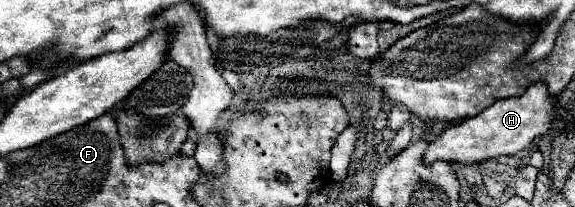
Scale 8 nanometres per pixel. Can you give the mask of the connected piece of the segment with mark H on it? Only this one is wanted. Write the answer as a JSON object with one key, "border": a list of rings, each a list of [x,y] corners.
{"border":[[[534,83],[520,97],[500,99],[488,109],[484,109],[480,115],[464,119],[458,125],[452,125],[442,133],[438,133],[430,141],[422,161],[424,165],[432,165],[434,161],[472,165],[500,155],[514,155],[526,149],[534,137],[540,137],[550,129],[552,115],[554,115],[554,99],[548,95],[544,83]]]}

